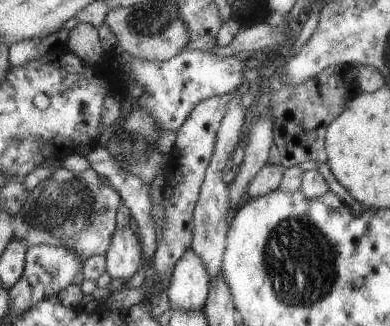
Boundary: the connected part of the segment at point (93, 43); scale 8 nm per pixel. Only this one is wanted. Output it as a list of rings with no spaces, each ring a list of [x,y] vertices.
[[[78,23],[70,31],[70,39],[65,47],[74,52],[86,64],[98,64],[103,56],[97,30],[90,24]]]

